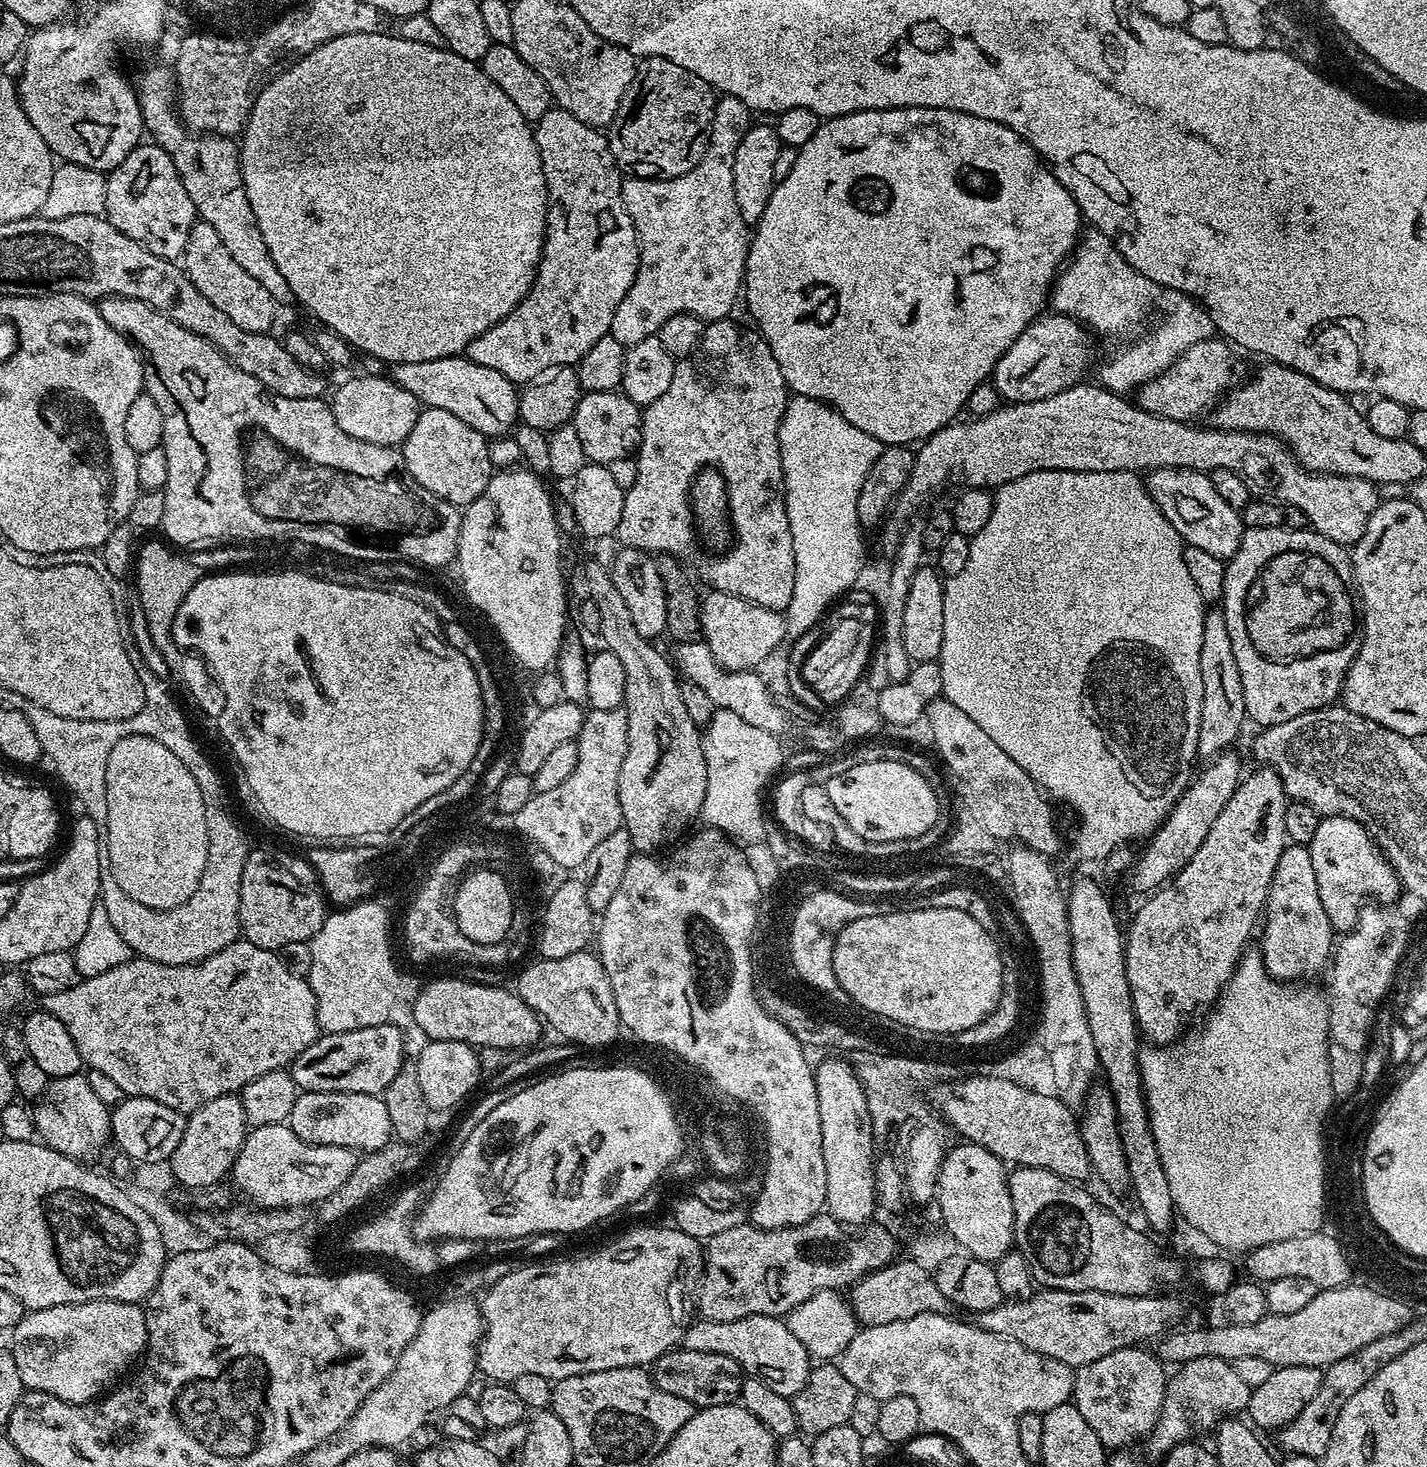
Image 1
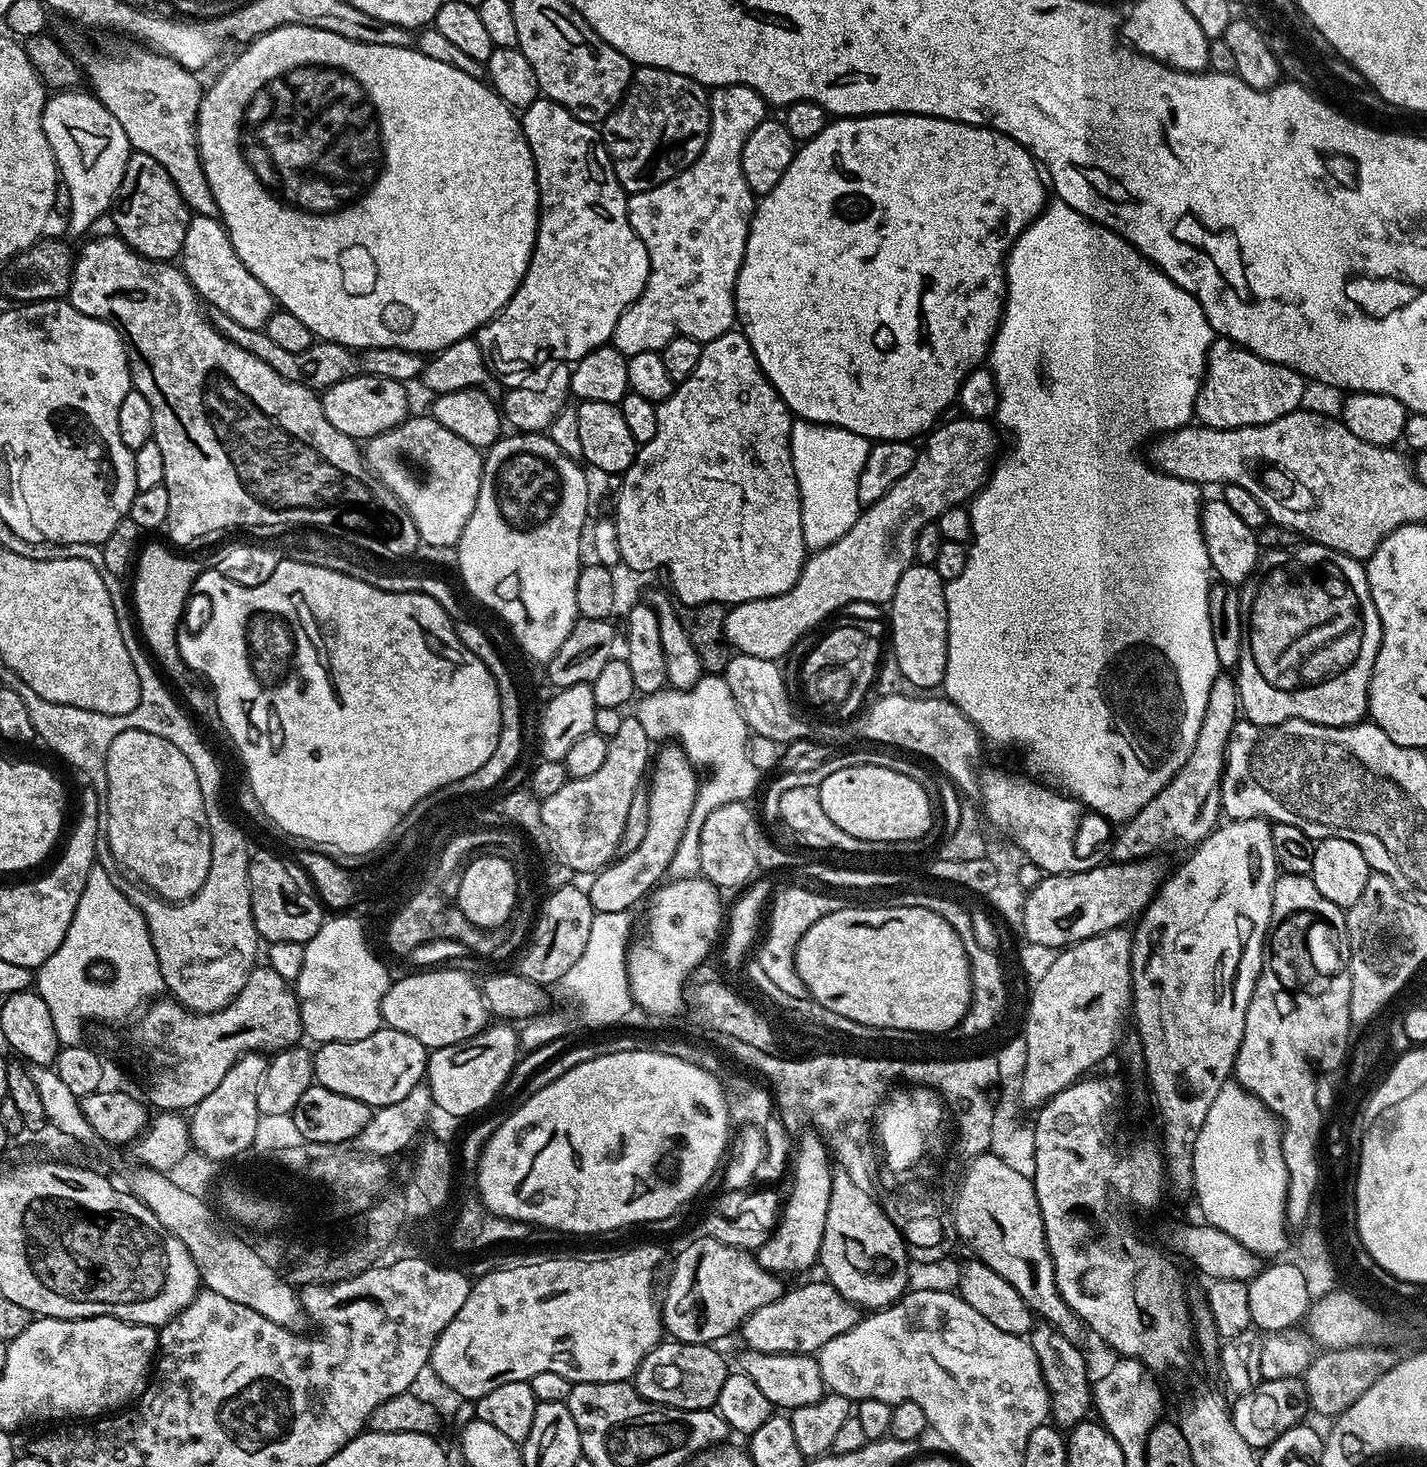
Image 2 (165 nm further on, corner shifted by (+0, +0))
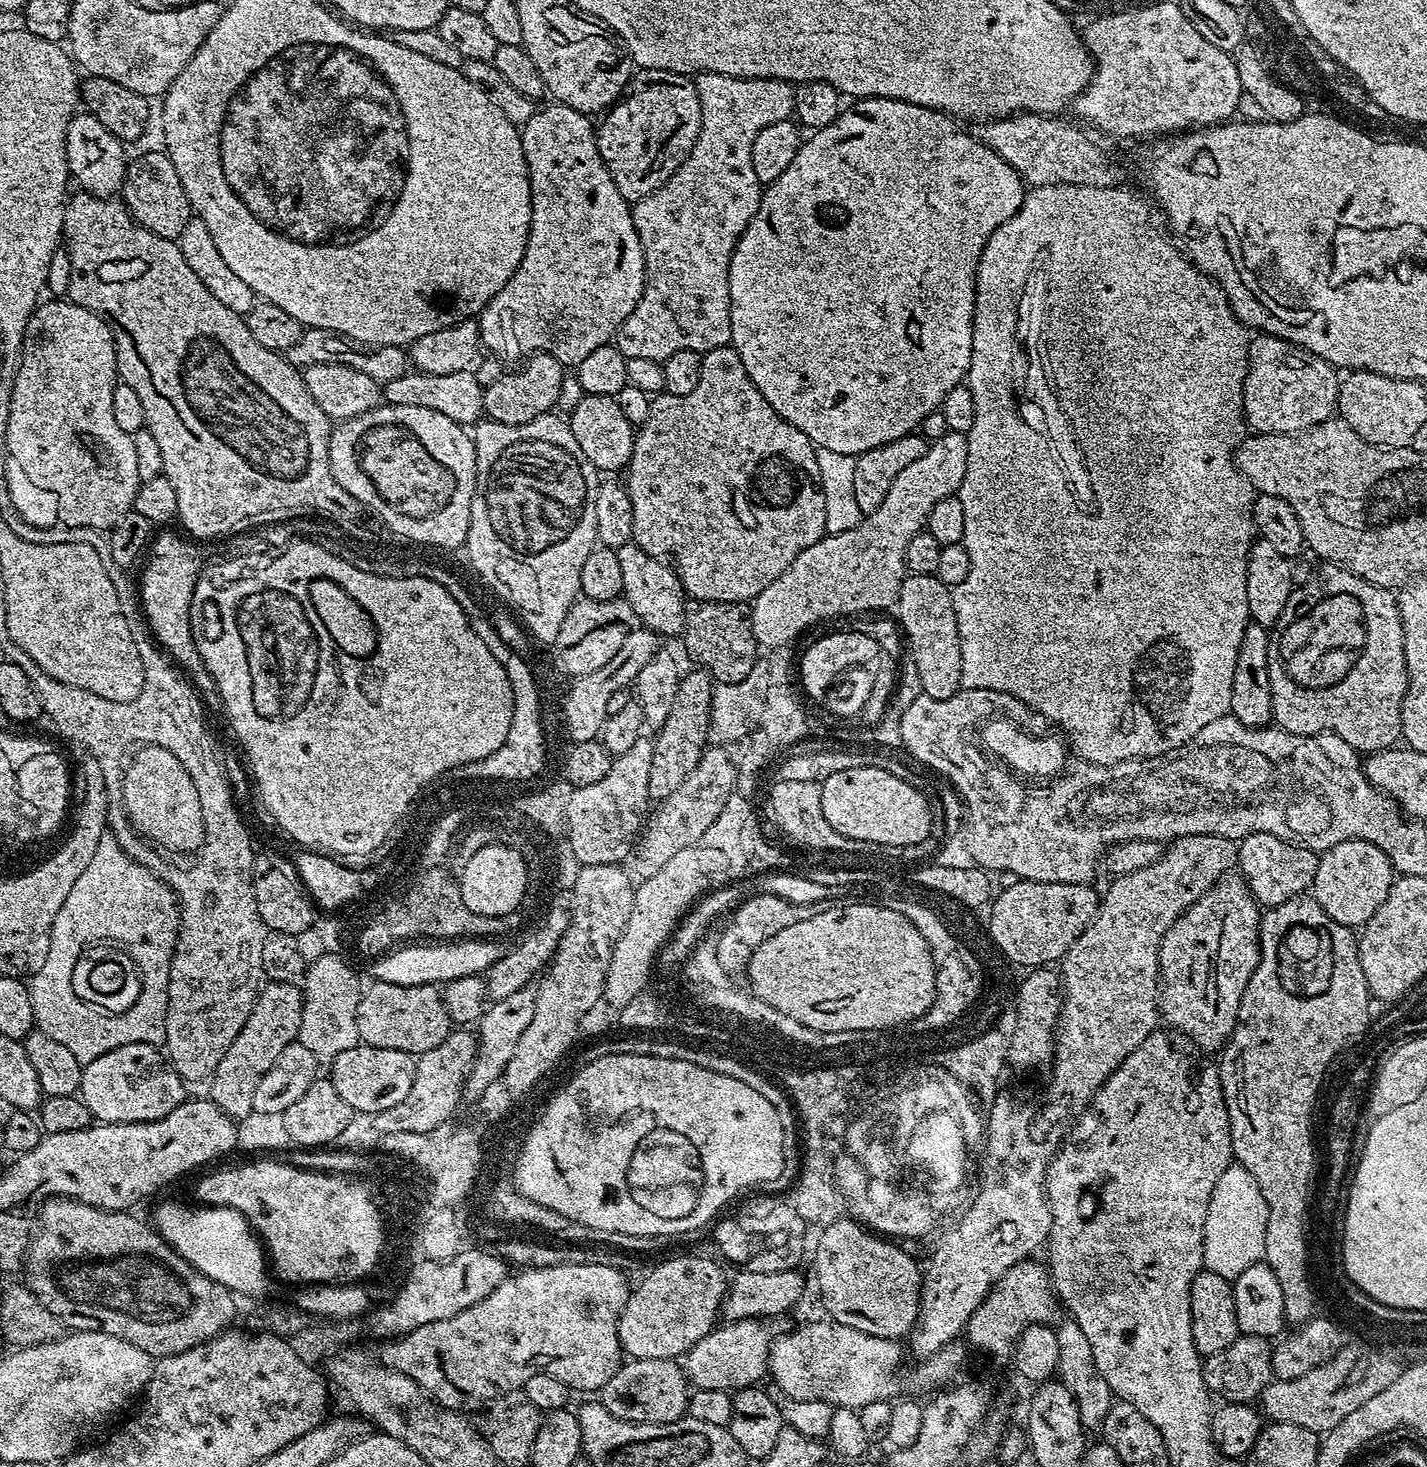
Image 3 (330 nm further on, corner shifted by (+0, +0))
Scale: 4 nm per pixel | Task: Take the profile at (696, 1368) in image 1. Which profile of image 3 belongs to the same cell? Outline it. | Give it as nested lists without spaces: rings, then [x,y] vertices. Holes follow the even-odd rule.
[[[633,1359],[623,1363],[614,1378],[602,1389],[605,1403],[613,1403],[616,1398],[625,1407],[623,1413],[627,1419],[640,1423],[659,1423],[681,1419],[688,1410],[691,1400],[692,1384],[687,1371],[675,1359]]]

